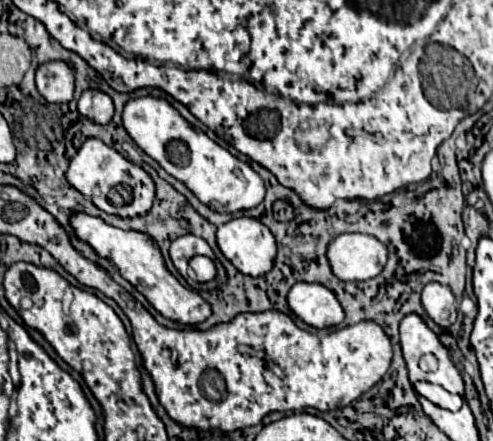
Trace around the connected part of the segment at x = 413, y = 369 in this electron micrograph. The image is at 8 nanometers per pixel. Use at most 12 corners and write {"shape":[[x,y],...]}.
{"shape":[[418,314],[400,322],[410,382],[464,394],[448,350]]}

